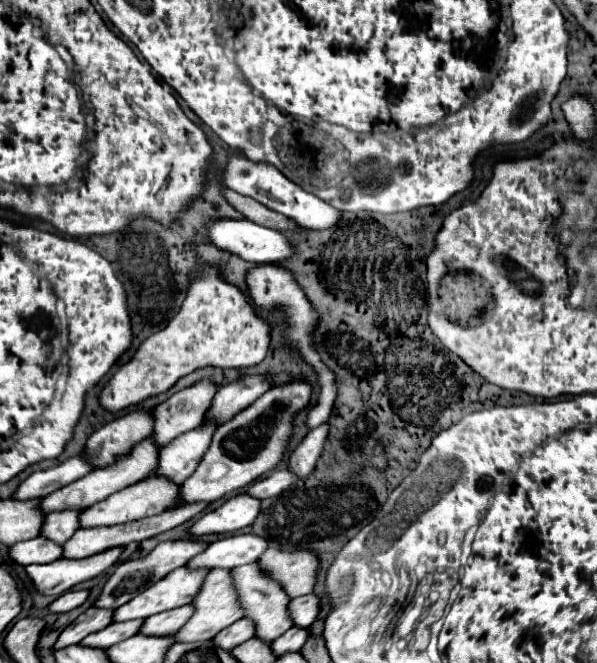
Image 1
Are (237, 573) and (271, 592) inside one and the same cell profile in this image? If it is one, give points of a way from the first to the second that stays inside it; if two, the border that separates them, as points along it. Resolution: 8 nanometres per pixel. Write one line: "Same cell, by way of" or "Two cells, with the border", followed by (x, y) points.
Same cell, by way of (254, 583)

